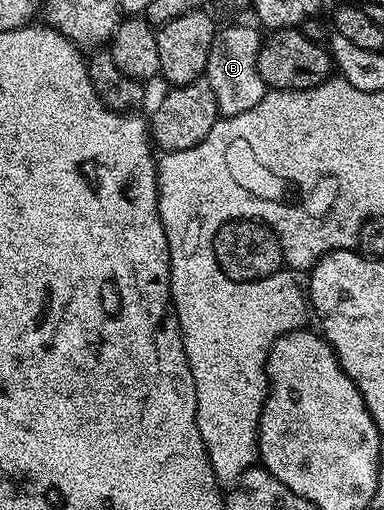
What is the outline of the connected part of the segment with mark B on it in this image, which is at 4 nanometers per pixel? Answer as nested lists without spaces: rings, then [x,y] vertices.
[[[248,24],[221,27],[214,42],[210,42],[210,58],[204,67],[204,76],[214,90],[221,117],[246,114],[246,110],[254,110],[254,106],[258,106],[264,97],[266,85],[262,82],[262,74],[258,74],[262,32],[259,27],[256,28],[251,28]]]

